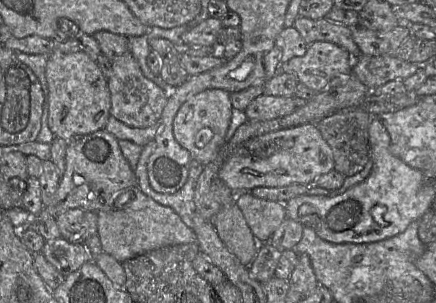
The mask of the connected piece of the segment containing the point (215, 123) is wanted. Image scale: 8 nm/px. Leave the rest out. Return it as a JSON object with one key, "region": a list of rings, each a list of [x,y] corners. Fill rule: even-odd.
{"region":[[[222,89],[204,90],[189,98],[179,108],[173,121],[174,137],[189,151],[193,160],[207,165],[217,158],[218,152],[225,145],[232,115],[230,93]]]}

